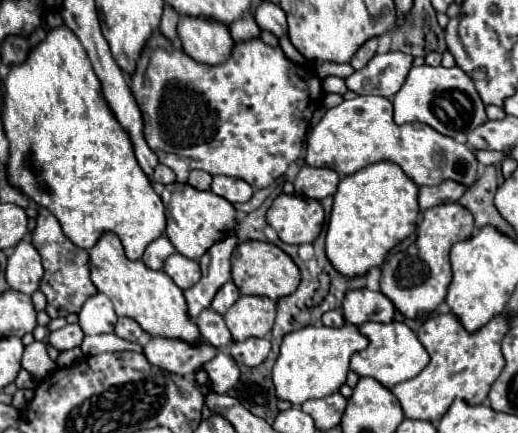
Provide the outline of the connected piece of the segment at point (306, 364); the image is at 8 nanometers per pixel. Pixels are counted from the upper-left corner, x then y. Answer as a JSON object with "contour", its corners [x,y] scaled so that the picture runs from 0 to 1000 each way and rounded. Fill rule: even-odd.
{"contour":[[[666,746],[654,760],[627,751],[593,751],[569,769],[554,769],[542,792],[539,829],[527,848],[527,885],[539,921],[562,926],[566,935],[585,935],[593,921],[631,917],[651,908],[670,875],[674,829],[685,811],[697,811],[712,797],[708,778],[693,769],[693,755]]]}

